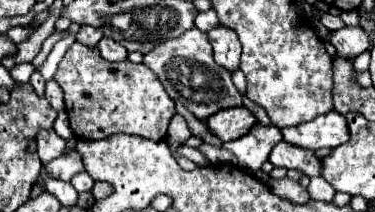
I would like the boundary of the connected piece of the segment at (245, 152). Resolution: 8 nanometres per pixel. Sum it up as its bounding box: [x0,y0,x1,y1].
[223,123,283,173]

